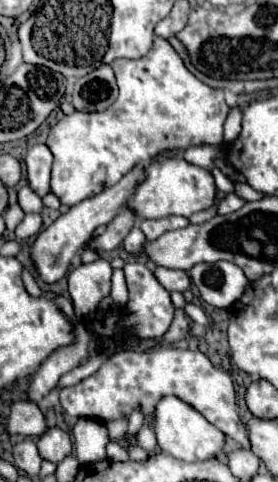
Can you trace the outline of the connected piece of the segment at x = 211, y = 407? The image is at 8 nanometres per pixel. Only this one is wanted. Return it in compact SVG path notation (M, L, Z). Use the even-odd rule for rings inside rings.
M160 347L146 353L118 351L116 355L106 359L94 375L74 387L62 389L60 403L70 417L84 417L100 423L112 419L128 419L134 409L140 409L148 419L148 425L152 427L154 409L158 401L166 395L174 395L186 401L198 413L202 413L214 427L218 427L226 437L238 441L244 449L250 449L246 427L236 411L234 385L230 375L224 369L214 367L200 351L182 351L174 347Z

